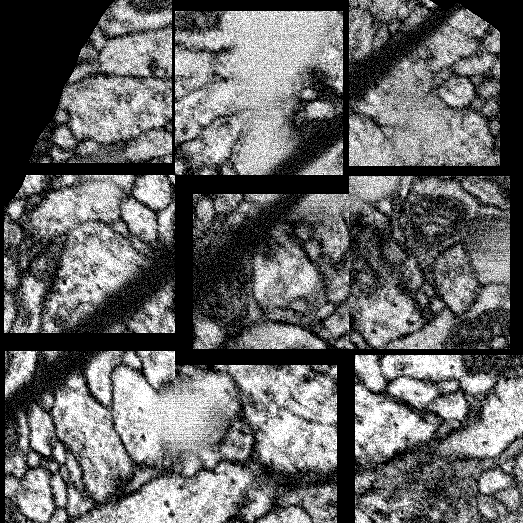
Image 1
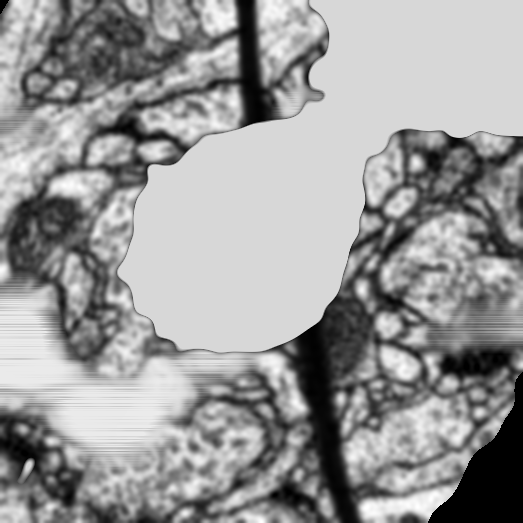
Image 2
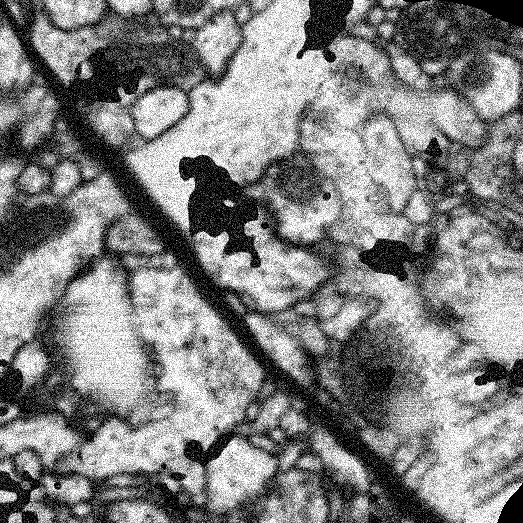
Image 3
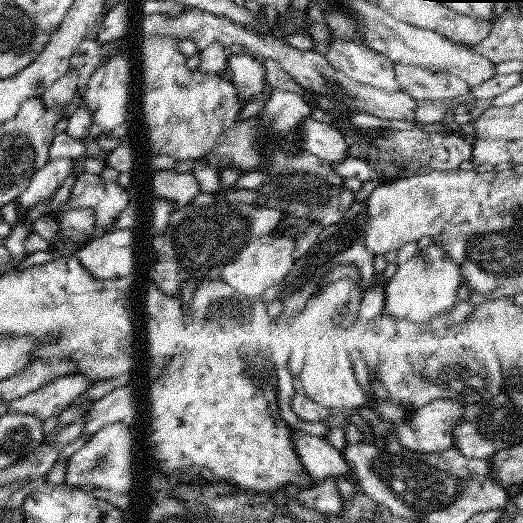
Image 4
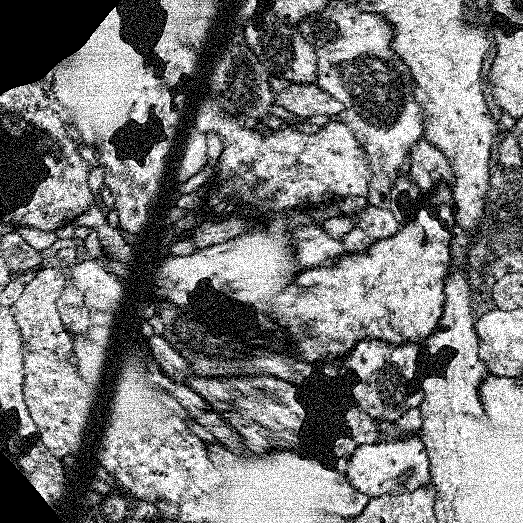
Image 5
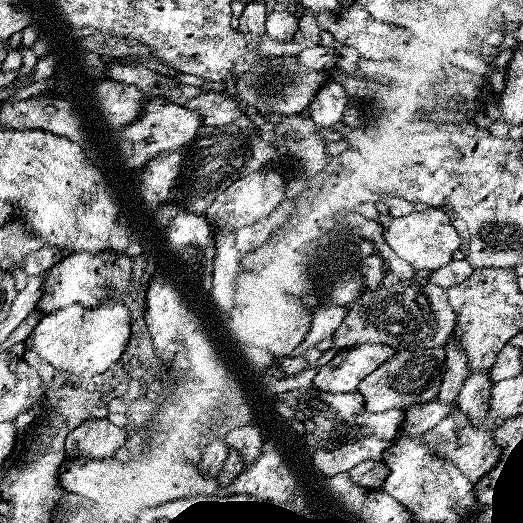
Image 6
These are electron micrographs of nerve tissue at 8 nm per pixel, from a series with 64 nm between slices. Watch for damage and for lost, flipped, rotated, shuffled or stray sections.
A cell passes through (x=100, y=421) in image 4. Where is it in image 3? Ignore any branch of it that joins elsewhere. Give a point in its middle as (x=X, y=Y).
(x=214, y=43)

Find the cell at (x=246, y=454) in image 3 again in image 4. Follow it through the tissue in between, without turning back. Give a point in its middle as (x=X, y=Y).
(x=427, y=284)

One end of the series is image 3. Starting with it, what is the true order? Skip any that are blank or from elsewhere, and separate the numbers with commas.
3, 2, 5, 1, 6, 4

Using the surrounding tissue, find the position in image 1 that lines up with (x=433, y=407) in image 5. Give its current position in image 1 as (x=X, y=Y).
(x=198, y=485)

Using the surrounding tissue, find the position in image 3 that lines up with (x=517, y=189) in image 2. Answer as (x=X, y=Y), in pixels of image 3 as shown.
(x=517, y=178)

